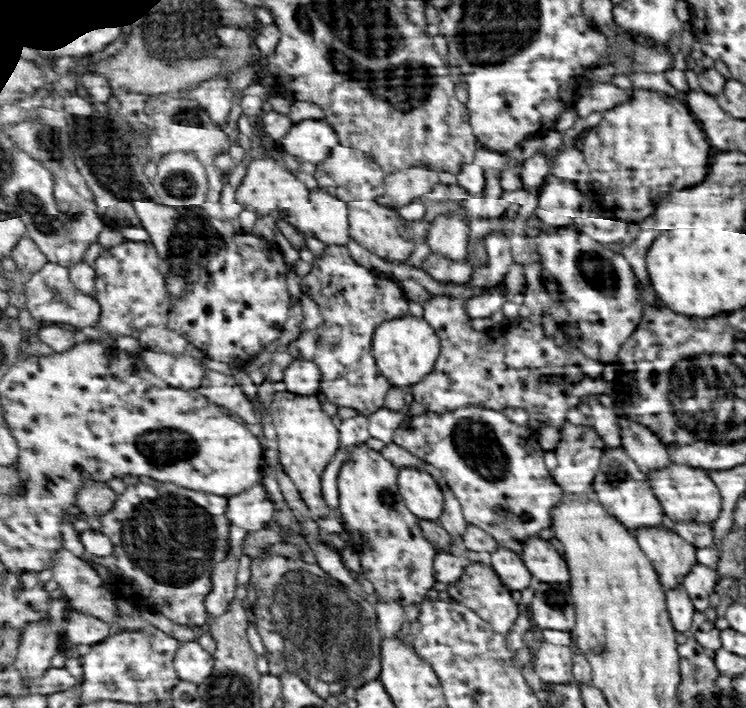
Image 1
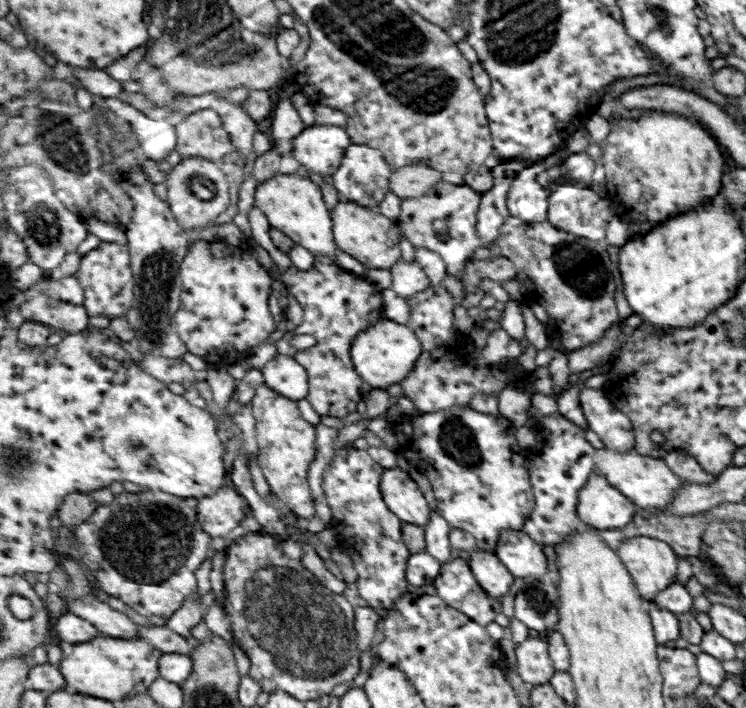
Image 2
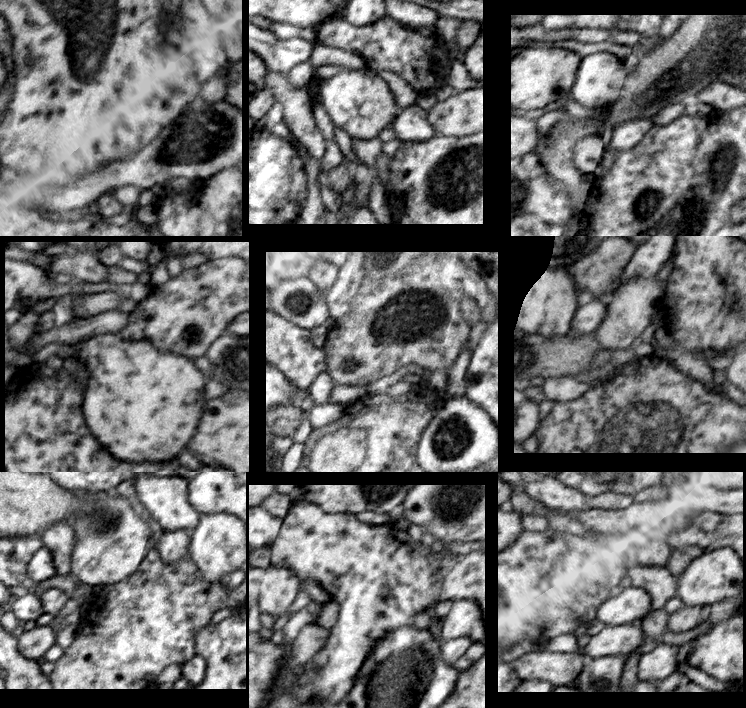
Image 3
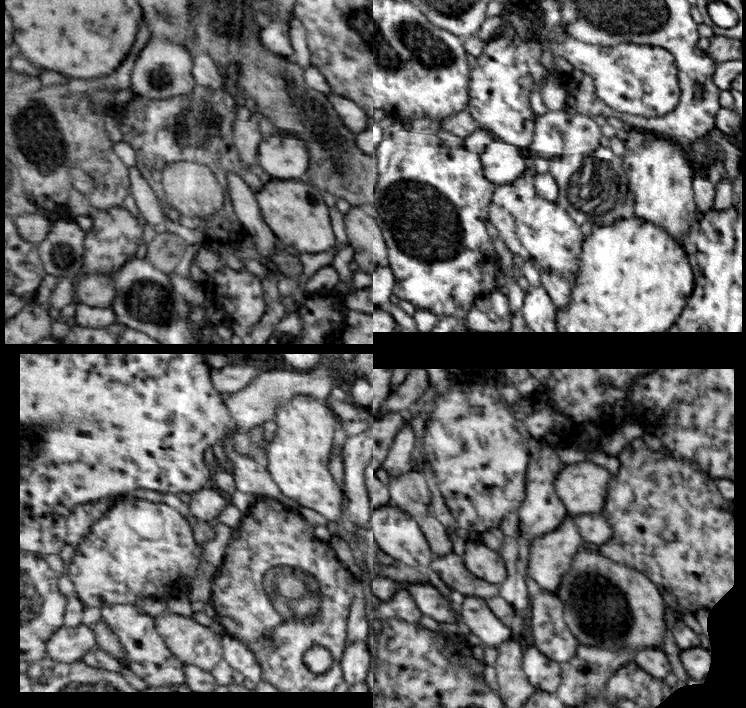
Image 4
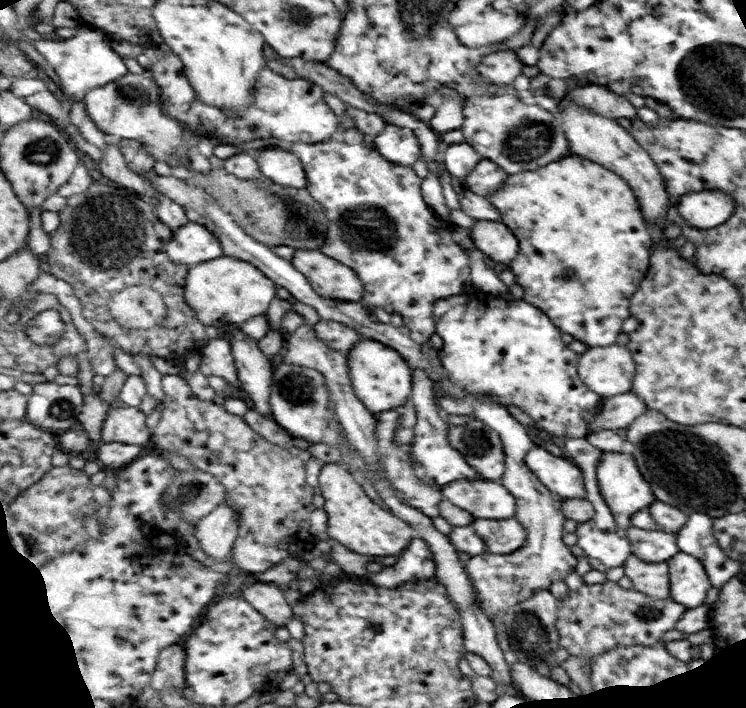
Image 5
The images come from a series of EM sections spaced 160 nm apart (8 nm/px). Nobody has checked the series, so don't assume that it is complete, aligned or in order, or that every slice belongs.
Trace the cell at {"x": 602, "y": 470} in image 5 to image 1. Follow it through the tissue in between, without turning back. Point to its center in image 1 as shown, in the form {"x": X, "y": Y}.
{"x": 625, "y": 490}

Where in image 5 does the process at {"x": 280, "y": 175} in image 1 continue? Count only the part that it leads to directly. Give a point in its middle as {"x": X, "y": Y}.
{"x": 224, "y": 292}

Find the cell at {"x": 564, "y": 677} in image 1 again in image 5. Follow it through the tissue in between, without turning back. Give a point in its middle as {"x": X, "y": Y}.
{"x": 654, "y": 578}

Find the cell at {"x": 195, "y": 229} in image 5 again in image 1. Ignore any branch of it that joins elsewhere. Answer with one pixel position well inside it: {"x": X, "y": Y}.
{"x": 311, "y": 142}

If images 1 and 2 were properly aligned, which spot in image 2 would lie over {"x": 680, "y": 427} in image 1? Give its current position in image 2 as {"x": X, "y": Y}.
{"x": 662, "y": 426}

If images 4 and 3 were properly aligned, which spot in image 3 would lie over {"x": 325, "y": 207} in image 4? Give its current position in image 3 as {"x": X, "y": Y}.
{"x": 537, "y": 101}

